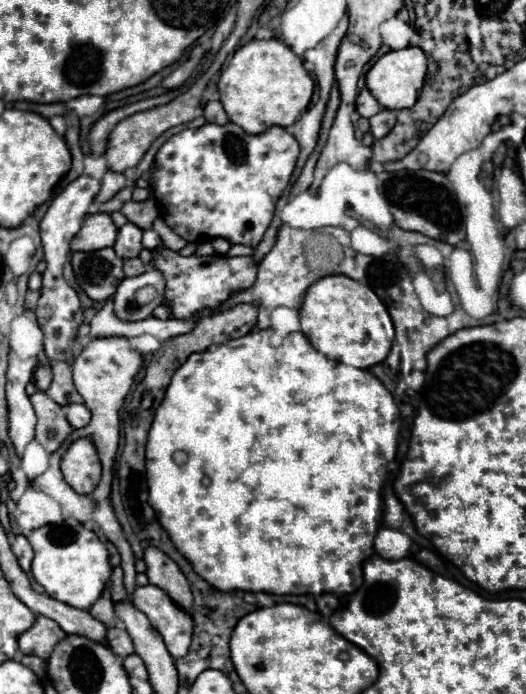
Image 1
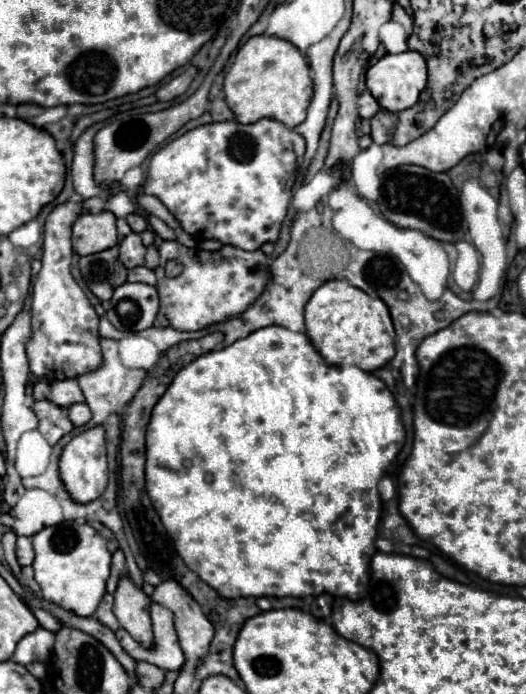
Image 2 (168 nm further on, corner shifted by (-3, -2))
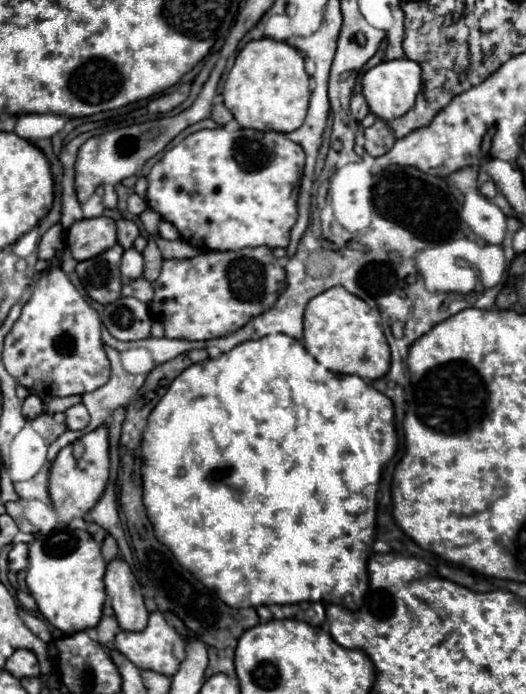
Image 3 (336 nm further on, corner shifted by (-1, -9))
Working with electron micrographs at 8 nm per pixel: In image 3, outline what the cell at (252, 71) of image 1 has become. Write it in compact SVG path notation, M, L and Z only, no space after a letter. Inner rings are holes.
M269 37L249 41L237 55L225 83L223 99L225 107L233 113L245 129L291 133L299 129L307 115L309 105L309 75L301 53L285 41Z

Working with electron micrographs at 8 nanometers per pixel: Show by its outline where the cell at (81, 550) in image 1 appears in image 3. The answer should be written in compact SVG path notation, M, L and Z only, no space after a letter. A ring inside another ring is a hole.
M55 529L47 535L37 535L29 545L27 587L41 615L65 635L73 635L95 627L101 621L105 603L105 575L107 563L101 555L101 545L81 529Z

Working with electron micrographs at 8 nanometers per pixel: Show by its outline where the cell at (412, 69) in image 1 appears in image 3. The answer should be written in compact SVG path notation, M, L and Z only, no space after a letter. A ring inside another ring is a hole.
M395 59L395 61L381 61L377 67L369 69L363 75L363 97L369 103L369 111L383 121L393 121L405 115L421 89L421 67L411 59Z

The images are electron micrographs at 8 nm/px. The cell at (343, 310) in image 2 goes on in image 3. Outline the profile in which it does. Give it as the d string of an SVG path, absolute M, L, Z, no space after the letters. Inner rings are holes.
M331 287L307 303L303 345L323 367L333 373L379 379L389 371L391 363L391 351L380 321L381 315L376 307L370 307L343 287Z

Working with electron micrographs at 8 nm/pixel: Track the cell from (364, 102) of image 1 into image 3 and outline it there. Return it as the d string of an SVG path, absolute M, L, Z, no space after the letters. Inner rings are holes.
M361 93L353 95L353 97L351 97L351 115L353 115L357 121L361 121L367 113L369 113L369 107L367 107L365 97L363 97Z

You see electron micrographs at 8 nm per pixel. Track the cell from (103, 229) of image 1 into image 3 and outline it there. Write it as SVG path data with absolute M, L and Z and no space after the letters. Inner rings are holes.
M111 217L81 219L67 231L67 249L77 261L91 259L117 243L115 221Z

